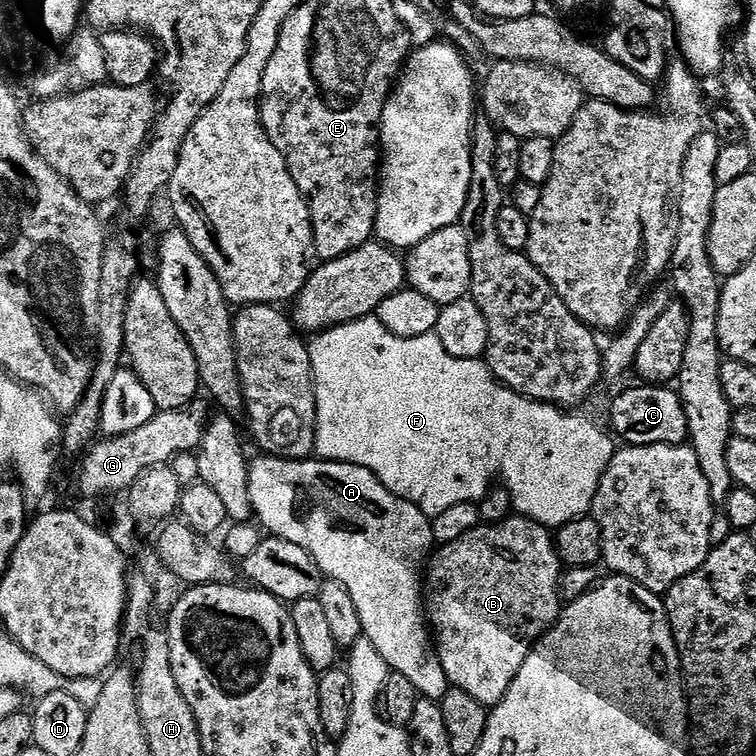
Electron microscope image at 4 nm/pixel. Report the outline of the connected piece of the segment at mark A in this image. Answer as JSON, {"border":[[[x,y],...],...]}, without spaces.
{"border":[[[260,454],[257,457],[257,460],[253,459],[248,466],[248,494],[252,503],[252,515],[255,523],[268,536],[277,536],[286,542],[294,542],[294,546],[302,546],[302,550],[306,550],[306,554],[310,554],[312,561],[320,567],[321,573],[329,580],[337,580],[346,590],[346,594],[350,594],[350,602],[354,602],[354,610],[358,614],[363,639],[372,644],[374,650],[388,663],[389,669],[406,678],[423,699],[440,702],[450,689],[450,685],[446,674],[439,668],[433,653],[430,651],[430,632],[426,627],[425,617],[422,615],[422,569],[434,548],[431,519],[425,516],[422,510],[418,510],[418,506],[400,499],[389,488],[382,486],[382,482],[371,470],[357,464],[343,464],[337,460],[319,458],[284,460],[280,456],[267,454]]]}

